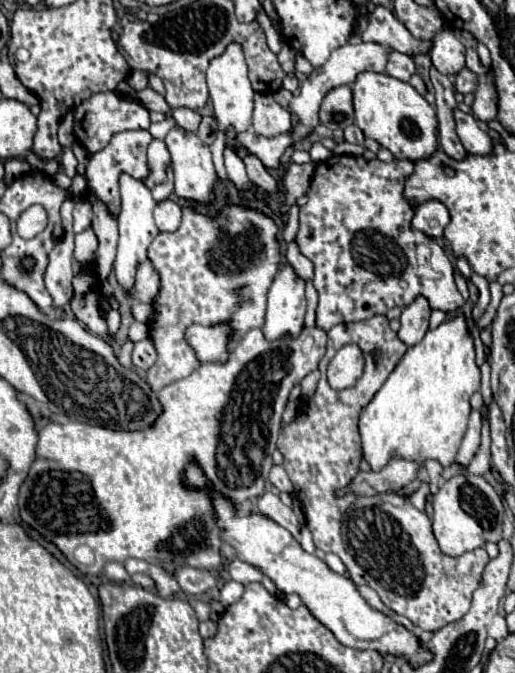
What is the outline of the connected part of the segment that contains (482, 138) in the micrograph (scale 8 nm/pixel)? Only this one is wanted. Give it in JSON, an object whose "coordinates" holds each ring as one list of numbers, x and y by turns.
{"coordinates":[[456,109,454,113,456,117,456,133,464,145,464,149,470,153,470,155,480,155,480,157,488,157,492,155,492,139,488,133,484,133,476,119,468,113,462,113]]}

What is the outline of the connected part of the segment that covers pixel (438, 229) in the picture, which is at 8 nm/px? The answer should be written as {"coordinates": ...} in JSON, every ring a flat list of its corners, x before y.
{"coordinates":[[426,201,414,209,412,229,426,233,430,239,442,237,444,227,448,225,450,215,448,209,438,201]]}

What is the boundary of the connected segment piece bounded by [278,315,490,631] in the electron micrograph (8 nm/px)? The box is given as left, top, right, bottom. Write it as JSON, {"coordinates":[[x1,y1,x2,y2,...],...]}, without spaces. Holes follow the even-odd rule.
{"coordinates":[[384,315,370,317,368,321,360,323,342,323,328,331,328,351,324,359,320,361,320,383,316,387,314,397,306,403,304,411,298,419,294,419,288,425,288,435,280,435,278,449,284,455,282,467,286,469,290,481,294,483,294,493,300,499,304,511,306,511,306,525,312,532,316,547,320,547,326,553,336,553,342,563,348,569,350,579,356,585,368,585,372,587,382,603,392,609,398,615,408,617,418,629,424,631,438,631,440,627,458,621,464,617,470,609,470,599,474,589,480,585,480,577,484,571,484,565,488,563,486,549,474,549,464,553,462,557,446,557,442,555,438,541,432,533,432,523,426,513,420,513,406,497,396,493,380,493,376,497,336,497,336,489,342,489,352,475,356,475,358,461,362,457,360,449,360,435,358,435,358,413,360,409,376,395,376,391,382,387,382,383,388,379,400,357,406,353,406,345,396,337,396,333,388,327,388,319],[346,343,356,343,366,357,366,367,362,379,344,391,336,391,326,383,326,367,334,353,344,347]]}

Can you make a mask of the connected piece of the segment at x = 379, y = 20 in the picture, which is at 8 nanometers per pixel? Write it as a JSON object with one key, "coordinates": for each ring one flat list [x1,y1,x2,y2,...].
{"coordinates":[[380,5,372,9,370,25,362,33,362,39,378,43,386,49,394,49,394,51,410,55,410,57,428,53,432,49,432,41,414,39,408,33,408,29,394,17,394,13,388,11,386,7,380,7]]}

